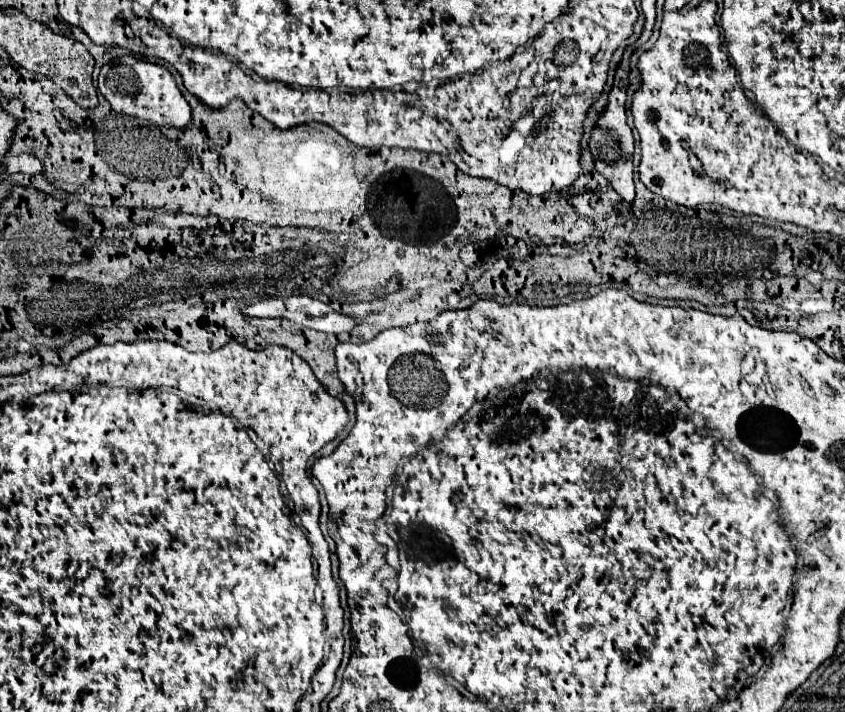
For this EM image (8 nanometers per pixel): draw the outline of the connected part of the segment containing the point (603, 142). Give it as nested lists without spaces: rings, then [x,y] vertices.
[[[615,85],[609,93],[609,105],[601,119],[597,121],[597,127],[593,129],[593,135],[589,139],[589,149],[595,157],[595,169],[607,177],[613,185],[613,189],[621,195],[623,201],[635,199],[635,187],[633,187],[633,133],[627,125],[625,117],[625,93]]]

